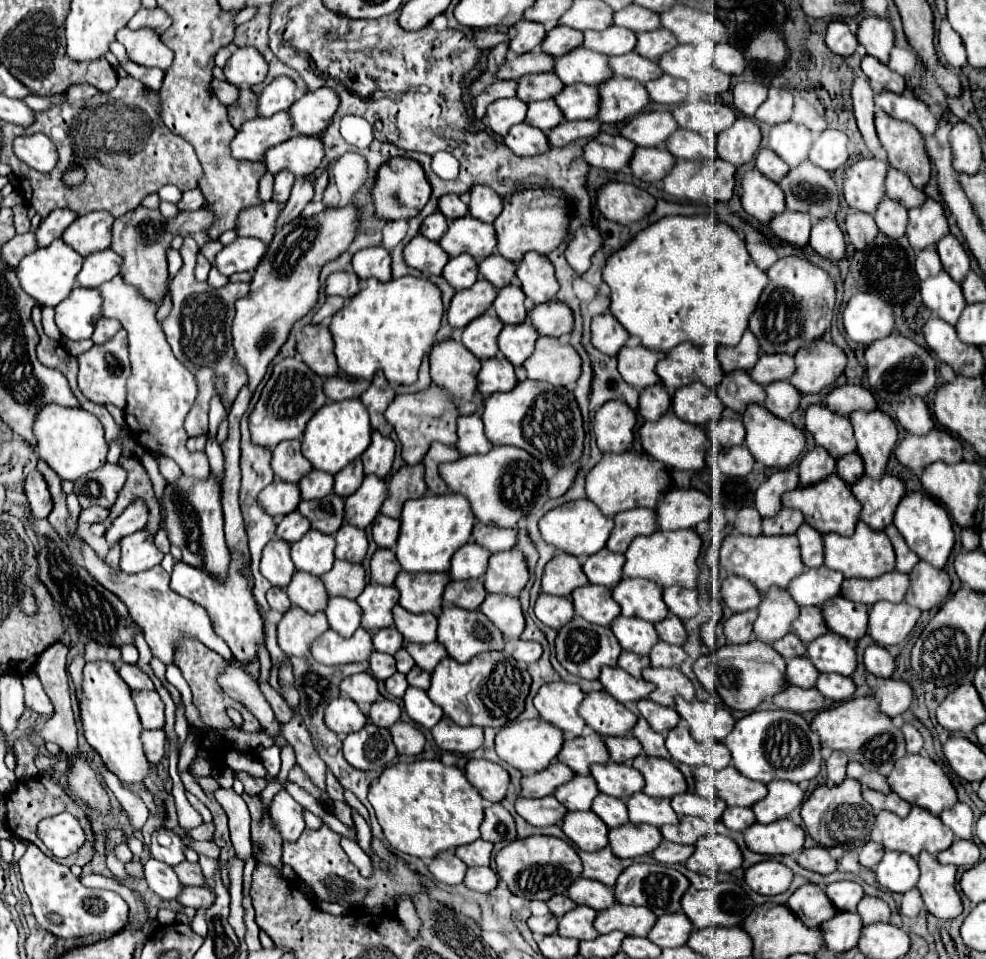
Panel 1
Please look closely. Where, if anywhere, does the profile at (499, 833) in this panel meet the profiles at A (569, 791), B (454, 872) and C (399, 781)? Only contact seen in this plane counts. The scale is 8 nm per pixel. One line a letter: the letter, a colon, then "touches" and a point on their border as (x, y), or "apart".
A: apart
B: apart
C: touches (481, 824)

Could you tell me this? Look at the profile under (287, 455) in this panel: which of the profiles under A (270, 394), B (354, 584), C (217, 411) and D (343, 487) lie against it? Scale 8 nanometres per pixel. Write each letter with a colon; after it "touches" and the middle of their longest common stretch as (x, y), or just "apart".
A: touches (285, 439)
B: apart
C: apart
D: apart

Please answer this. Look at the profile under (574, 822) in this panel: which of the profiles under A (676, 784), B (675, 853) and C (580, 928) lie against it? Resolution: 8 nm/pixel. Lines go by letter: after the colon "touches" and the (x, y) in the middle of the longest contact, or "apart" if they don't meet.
A: apart
B: apart
C: apart

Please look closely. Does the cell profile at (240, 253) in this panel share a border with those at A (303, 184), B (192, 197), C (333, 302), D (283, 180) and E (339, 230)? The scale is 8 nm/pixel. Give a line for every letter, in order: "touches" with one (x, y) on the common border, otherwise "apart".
A: apart
B: apart
C: apart
D: apart
E: touches (262, 259)

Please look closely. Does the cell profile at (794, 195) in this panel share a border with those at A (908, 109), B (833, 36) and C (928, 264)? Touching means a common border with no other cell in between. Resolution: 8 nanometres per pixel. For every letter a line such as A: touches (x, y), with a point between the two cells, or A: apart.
A: apart
B: apart
C: apart

